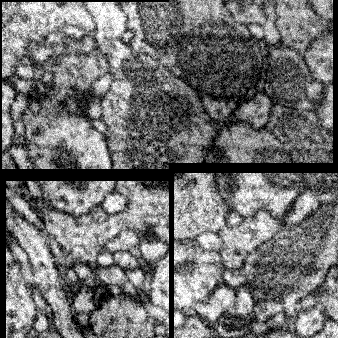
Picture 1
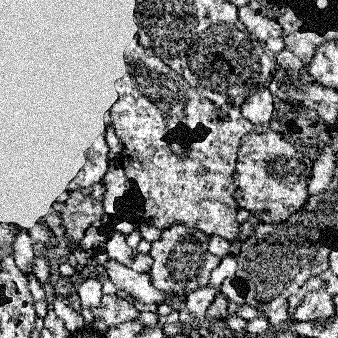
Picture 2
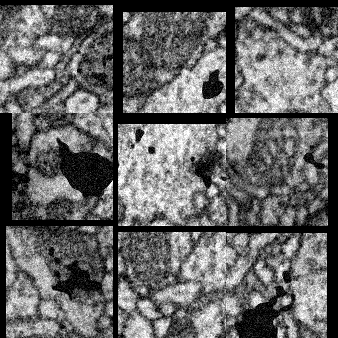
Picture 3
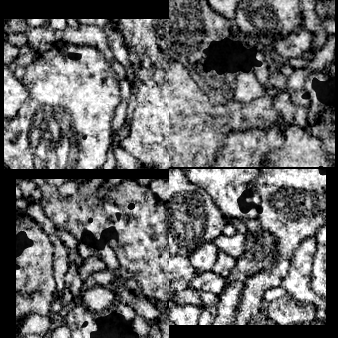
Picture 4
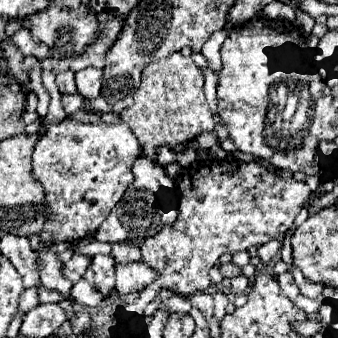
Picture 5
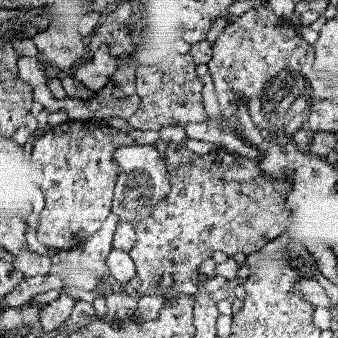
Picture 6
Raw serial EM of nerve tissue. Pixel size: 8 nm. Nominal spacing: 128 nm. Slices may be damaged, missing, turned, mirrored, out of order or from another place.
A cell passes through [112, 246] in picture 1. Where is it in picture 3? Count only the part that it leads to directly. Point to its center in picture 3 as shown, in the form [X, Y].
[239, 242]

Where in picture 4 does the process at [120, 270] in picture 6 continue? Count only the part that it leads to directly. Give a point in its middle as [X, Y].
[174, 273]

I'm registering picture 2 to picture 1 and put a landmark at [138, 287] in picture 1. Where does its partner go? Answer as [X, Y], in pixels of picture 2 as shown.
[132, 276]

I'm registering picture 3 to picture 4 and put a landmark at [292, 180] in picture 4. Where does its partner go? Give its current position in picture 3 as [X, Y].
[43, 188]

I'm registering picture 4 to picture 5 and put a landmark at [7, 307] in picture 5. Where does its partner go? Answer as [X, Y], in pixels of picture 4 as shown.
[317, 293]

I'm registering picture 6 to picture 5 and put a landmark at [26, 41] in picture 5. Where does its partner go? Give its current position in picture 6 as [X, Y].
[26, 41]

